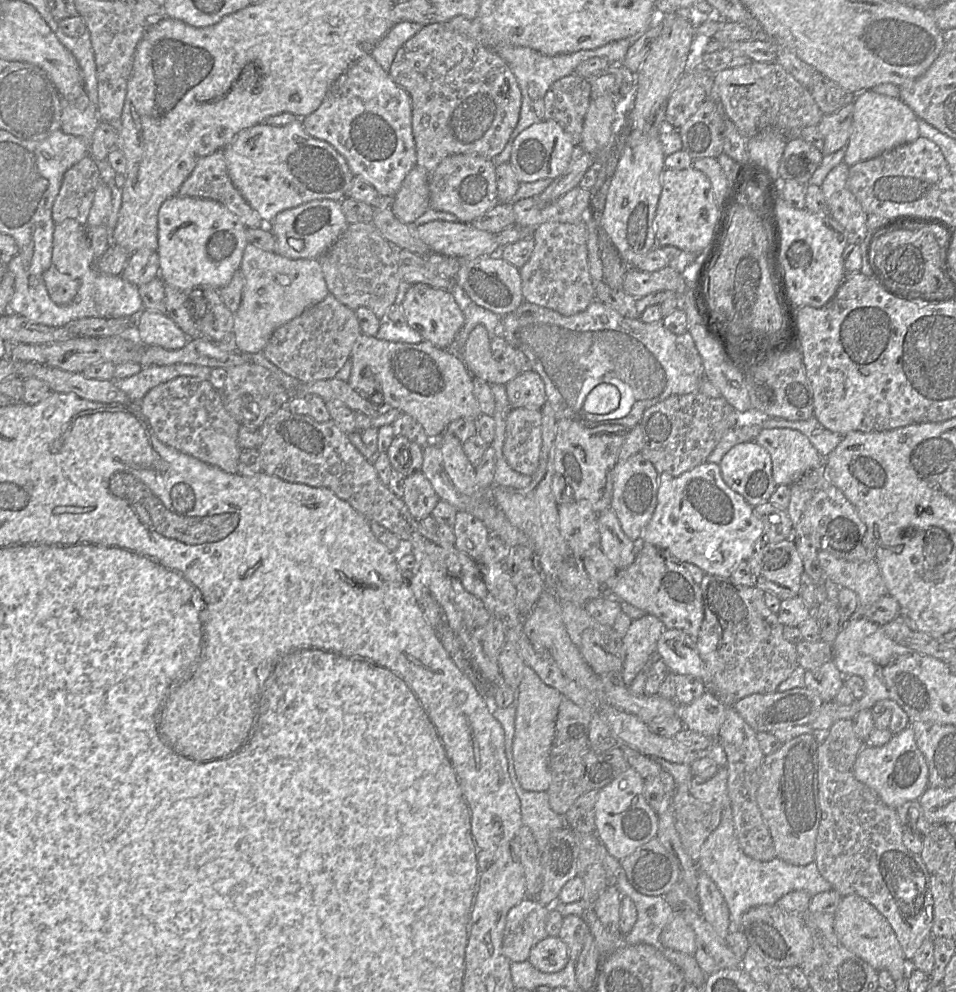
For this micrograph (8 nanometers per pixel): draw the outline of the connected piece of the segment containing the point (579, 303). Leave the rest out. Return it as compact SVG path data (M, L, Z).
M585 221L545 222L535 228L533 239L532 255L519 269L524 300L563 316L572 316L584 311L596 299L589 272Z

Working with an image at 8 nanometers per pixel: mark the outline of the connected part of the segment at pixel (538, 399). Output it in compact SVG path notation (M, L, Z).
M533 370L520 372L505 387L511 409L523 407L541 410L547 402L544 382Z

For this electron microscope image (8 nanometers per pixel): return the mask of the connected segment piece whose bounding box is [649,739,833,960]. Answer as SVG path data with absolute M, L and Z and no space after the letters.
M713 739L709 747L697 752L698 758L709 757L719 767L716 774L703 783L694 782L690 765L672 763L659 757L649 758L654 759L664 771L673 777L676 788L680 785L687 785L689 793L694 798L705 803L717 804L721 809L721 821L718 827L704 841L696 864L700 870L712 879L725 899L730 913L730 922L733 926L725 938L725 943L736 957L741 960L747 952L749 942L741 931L740 924L743 914L749 909L760 905L774 905L782 896L789 892L805 891L813 897L833 888L820 874L815 861L806 866L797 866L786 863L778 857L771 861L761 862L747 856L735 835L732 808L727 792L728 770L725 751L720 743Z

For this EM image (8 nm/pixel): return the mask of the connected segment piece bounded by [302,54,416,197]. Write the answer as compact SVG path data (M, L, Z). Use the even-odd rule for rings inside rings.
M371 54L363 55L341 74L328 89L319 108L302 118L302 123L310 136L335 148L345 158L353 175L368 182L381 197L394 197L406 175L416 166L410 96Z

